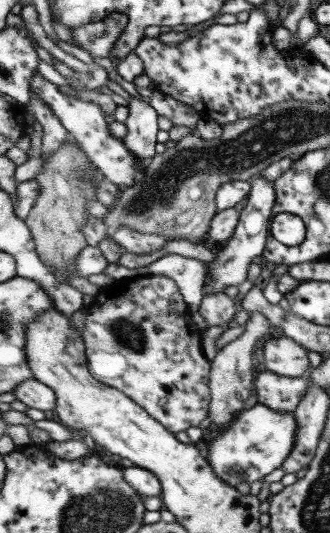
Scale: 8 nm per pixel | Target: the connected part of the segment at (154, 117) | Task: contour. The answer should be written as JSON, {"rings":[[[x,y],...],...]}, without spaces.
{"rings":[[[133,96],[130,106],[130,115],[126,121],[129,132],[123,140],[125,144],[139,156],[143,164],[148,164],[157,155],[159,145],[159,110],[153,107],[149,99],[139,99]]]}

